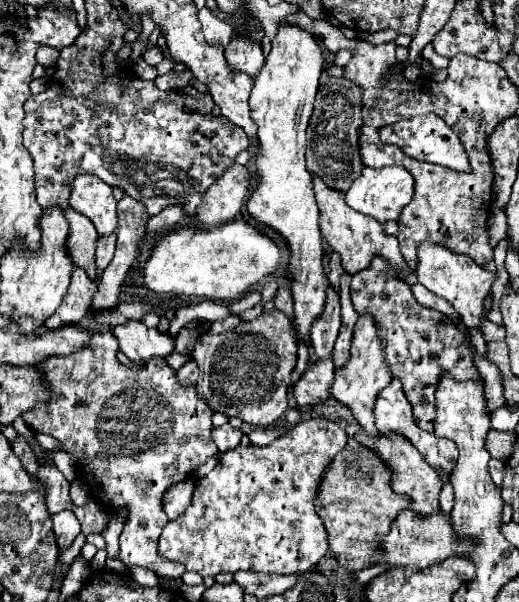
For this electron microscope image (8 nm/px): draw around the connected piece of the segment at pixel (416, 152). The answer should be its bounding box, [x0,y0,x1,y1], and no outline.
[380,116,470,172]

